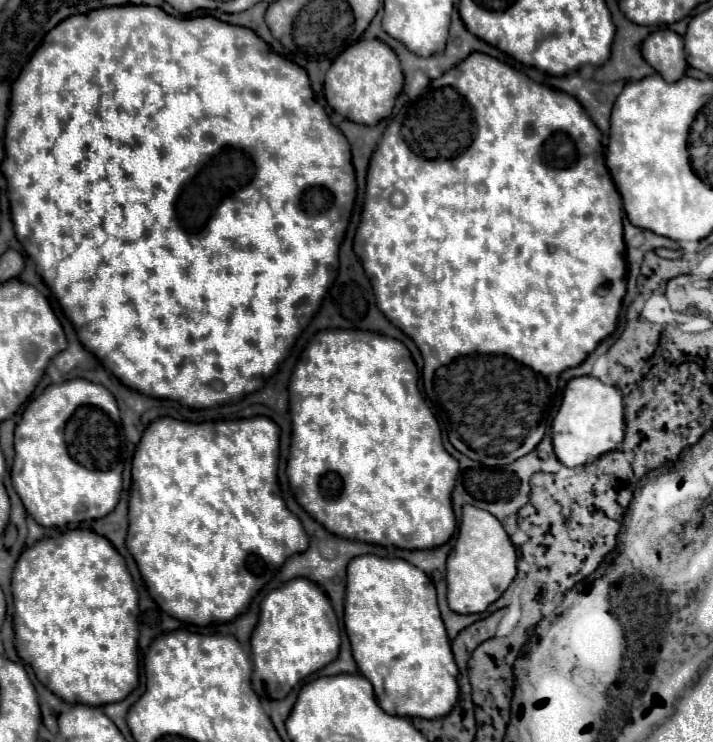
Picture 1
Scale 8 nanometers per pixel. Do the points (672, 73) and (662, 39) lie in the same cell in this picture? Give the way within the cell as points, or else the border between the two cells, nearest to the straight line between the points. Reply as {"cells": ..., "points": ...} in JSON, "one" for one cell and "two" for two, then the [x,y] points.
{"cells":"one","points":[[667,57]]}

